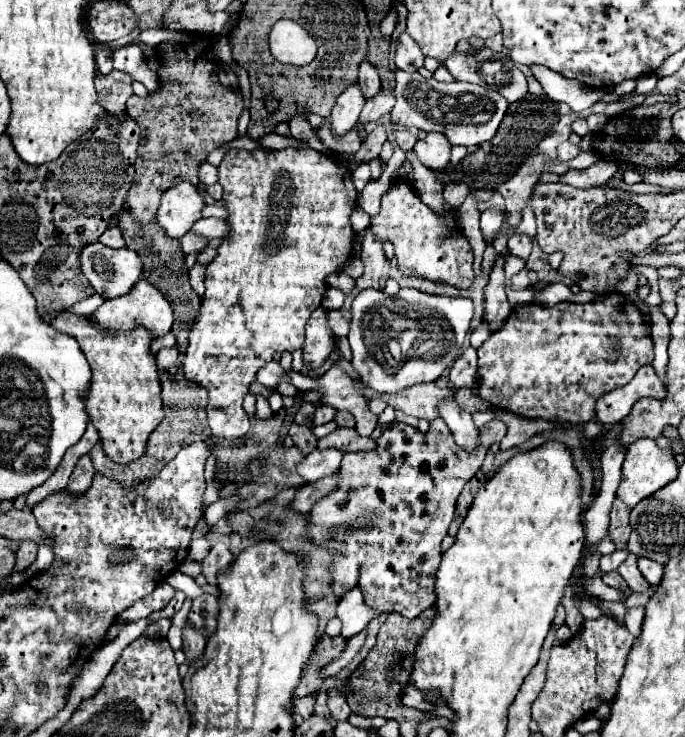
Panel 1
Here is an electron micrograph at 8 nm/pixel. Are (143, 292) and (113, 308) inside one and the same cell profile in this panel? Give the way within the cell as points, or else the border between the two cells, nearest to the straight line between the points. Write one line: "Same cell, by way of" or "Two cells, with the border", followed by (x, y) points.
Same cell, by way of (131, 306)

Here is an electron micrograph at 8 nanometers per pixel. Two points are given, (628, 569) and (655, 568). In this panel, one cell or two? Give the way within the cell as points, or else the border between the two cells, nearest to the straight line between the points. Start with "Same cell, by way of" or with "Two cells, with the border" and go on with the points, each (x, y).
Two cells, with the border (637, 558), (638, 568), (642, 572), (642, 575), (646, 578), (646, 581), (648, 581), (648, 583), (653, 584), (653, 586)

